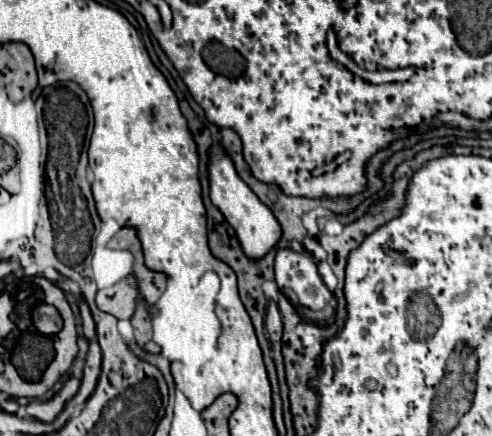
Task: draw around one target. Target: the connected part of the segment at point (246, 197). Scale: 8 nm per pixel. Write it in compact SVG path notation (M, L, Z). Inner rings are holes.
M214 147L210 151L210 159L212 159L210 169L208 169L210 171L210 199L222 211L222 215L232 225L232 229L236 231L236 239L238 239L244 255L252 261L258 261L272 247L276 247L276 243L282 239L280 223L276 221L272 211L252 193L252 189L248 189L248 185L244 185L244 181L240 181L232 161L228 161L228 157L224 157L224 151L220 147Z

